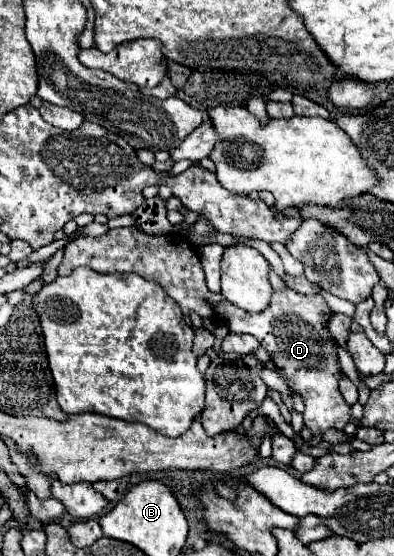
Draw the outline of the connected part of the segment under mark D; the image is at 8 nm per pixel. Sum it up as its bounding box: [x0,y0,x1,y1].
[58,227,350,435]

